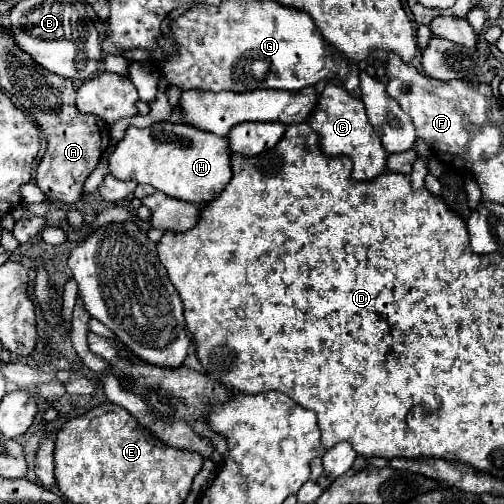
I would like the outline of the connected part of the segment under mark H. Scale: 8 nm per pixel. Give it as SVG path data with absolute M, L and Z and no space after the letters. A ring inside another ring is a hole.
M163 121L145 129L129 127L109 157L109 171L121 181L133 179L147 183L167 197L203 205L213 201L231 181L229 155L231 151L225 137L217 137L215 133L201 131L187 123L175 125Z

